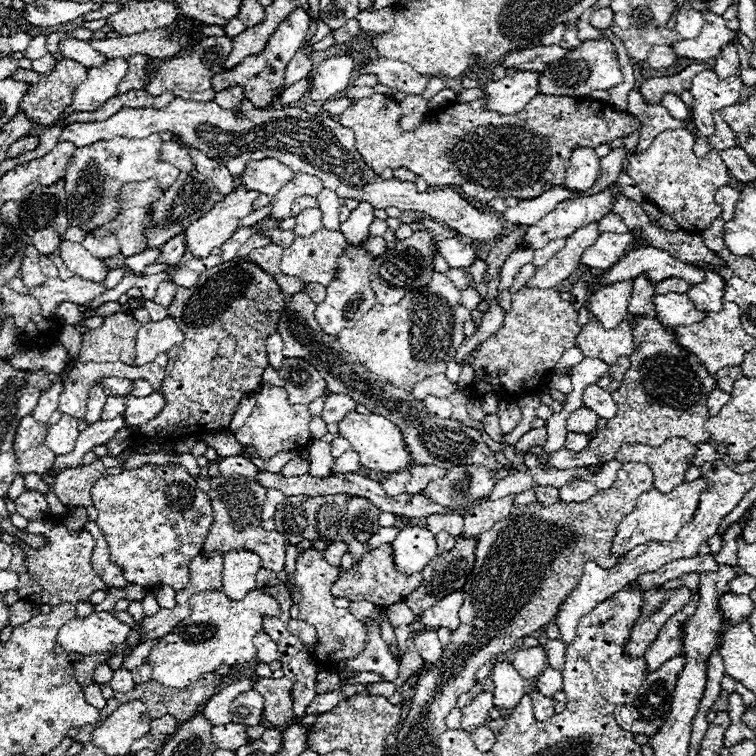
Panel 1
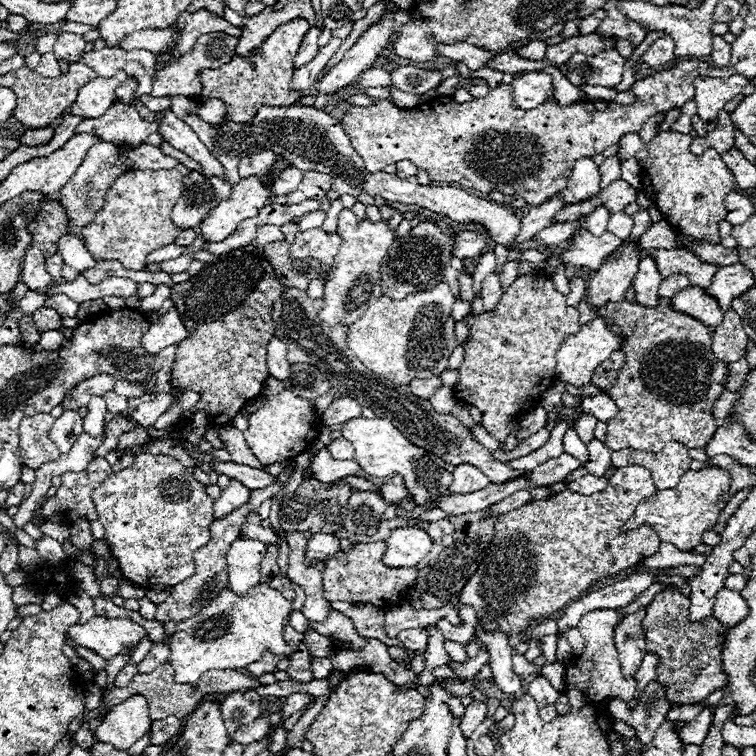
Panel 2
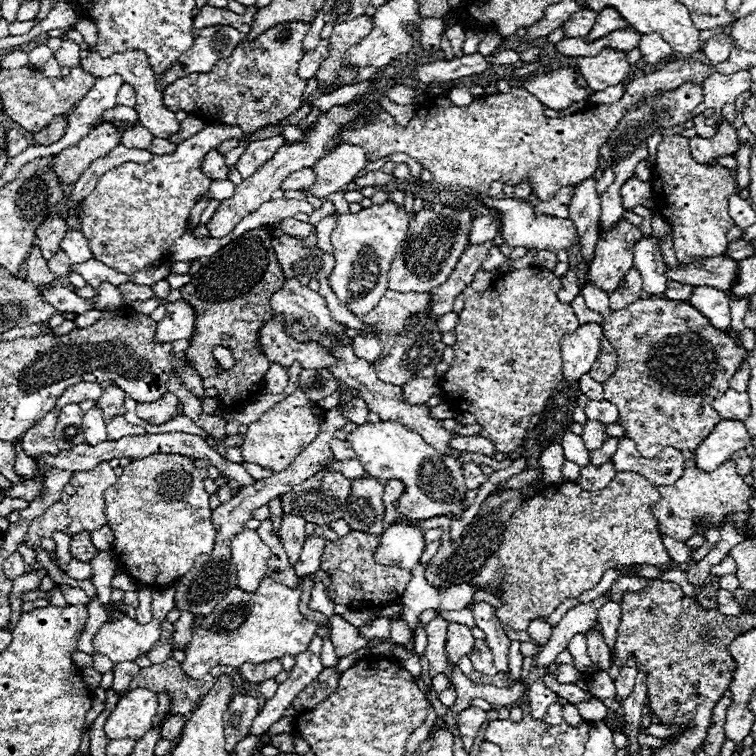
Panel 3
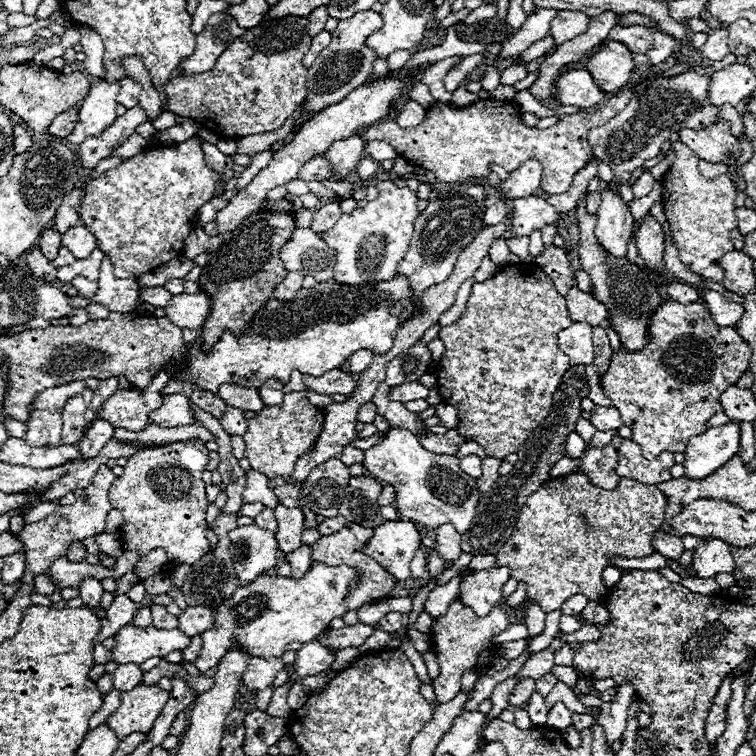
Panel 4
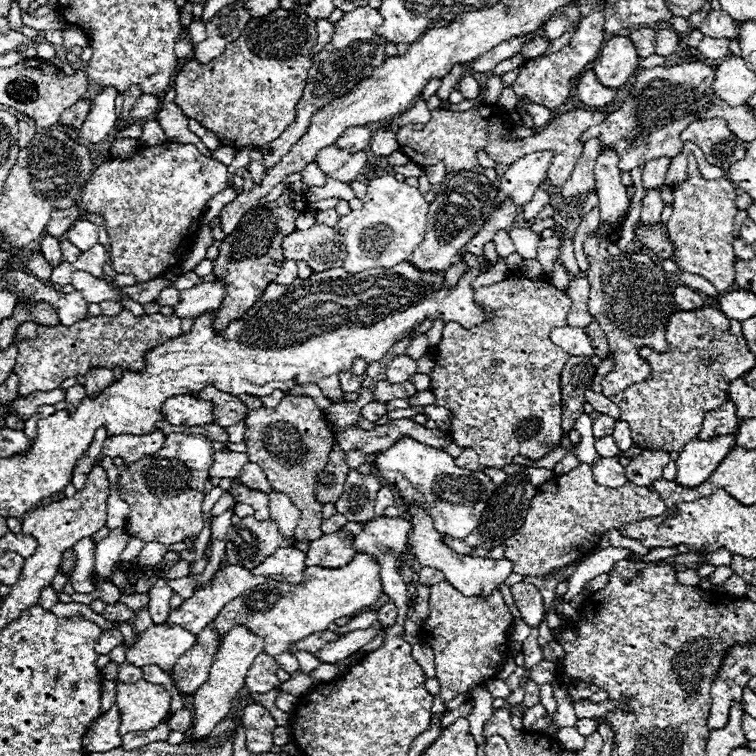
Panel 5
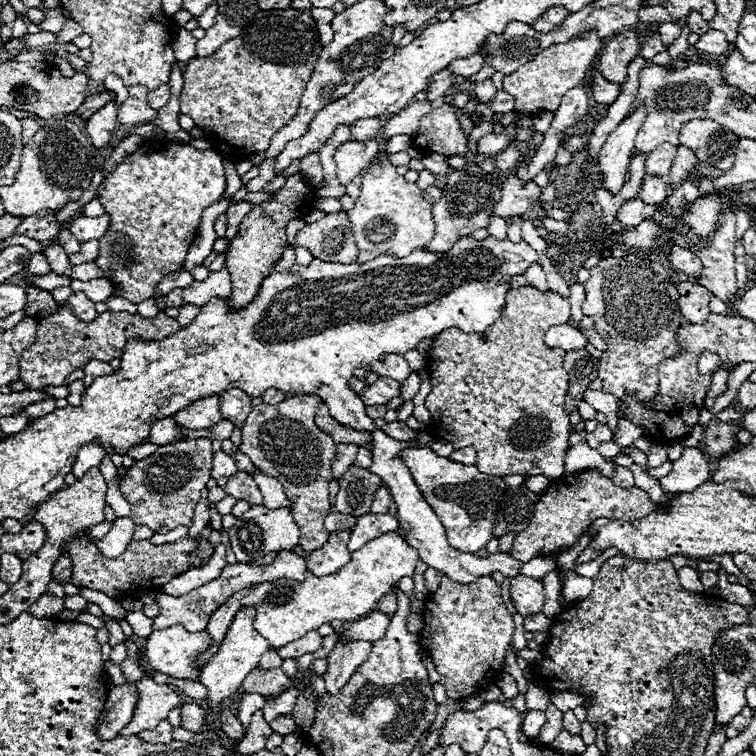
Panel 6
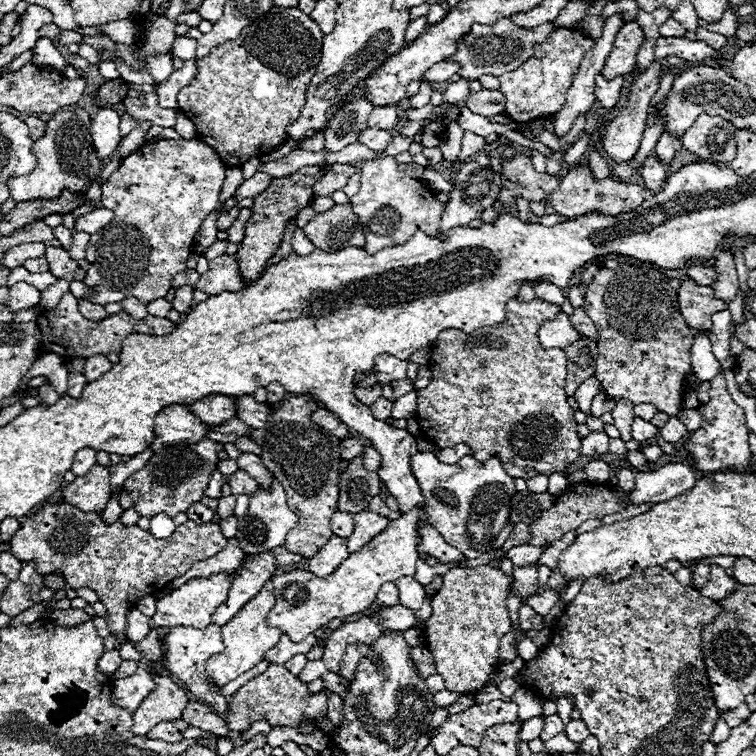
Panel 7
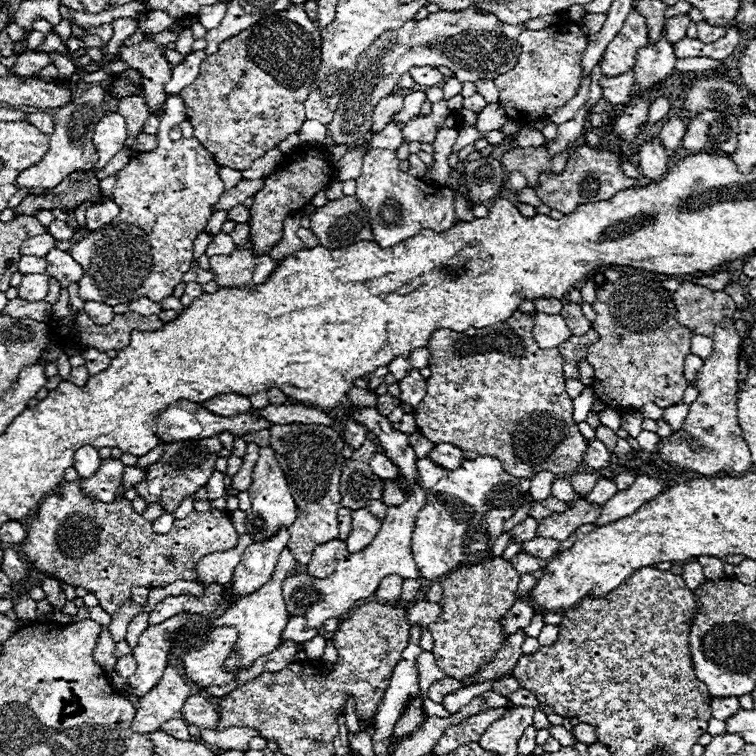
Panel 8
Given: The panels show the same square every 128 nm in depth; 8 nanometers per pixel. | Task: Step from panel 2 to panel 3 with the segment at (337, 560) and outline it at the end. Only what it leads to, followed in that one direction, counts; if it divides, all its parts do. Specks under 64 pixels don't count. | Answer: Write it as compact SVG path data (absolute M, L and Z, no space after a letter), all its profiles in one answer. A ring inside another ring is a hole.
M350 532L344 538L328 542L322 554L322 570L330 576L332 588L340 590L342 594L328 594L334 604L346 604L352 608L358 606L374 606L400 600L402 592L406 590L412 572L398 568L398 566L382 566L374 560L374 552L380 546L380 536L370 536L364 532Z

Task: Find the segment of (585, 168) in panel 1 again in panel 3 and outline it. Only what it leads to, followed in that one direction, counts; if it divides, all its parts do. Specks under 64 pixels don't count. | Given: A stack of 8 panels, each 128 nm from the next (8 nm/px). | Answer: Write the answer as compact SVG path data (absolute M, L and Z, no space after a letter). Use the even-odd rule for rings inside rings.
M588 178L574 188L572 202L568 204L570 220L578 228L584 262L592 260L592 250L598 240L598 218L600 218L600 196L596 192L596 180Z

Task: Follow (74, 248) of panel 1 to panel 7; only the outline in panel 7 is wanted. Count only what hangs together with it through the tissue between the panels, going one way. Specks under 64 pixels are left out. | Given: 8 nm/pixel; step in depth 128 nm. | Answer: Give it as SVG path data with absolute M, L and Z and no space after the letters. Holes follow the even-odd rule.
M98 208L98 210L94 210L94 212L88 212L88 214L84 214L84 216L80 216L78 220L76 220L76 230L80 230L80 232L86 232L86 234L94 234L94 232L98 232L100 228L104 228L110 220L114 218L114 212L112 210L108 210L108 208Z

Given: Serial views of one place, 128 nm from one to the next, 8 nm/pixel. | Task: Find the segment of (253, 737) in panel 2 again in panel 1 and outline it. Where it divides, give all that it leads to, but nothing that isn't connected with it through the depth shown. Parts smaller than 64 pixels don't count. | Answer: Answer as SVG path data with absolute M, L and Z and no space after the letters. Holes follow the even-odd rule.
M226 724L226 726L212 726L210 730L212 742L220 750L236 750L246 744L246 728L240 724Z

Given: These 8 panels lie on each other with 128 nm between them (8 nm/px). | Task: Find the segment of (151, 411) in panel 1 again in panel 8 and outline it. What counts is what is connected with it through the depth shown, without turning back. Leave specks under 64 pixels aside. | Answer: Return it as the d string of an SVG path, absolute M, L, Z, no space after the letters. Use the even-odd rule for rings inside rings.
M220 394L220 398L212 398L212 402L202 402L202 406L216 416L238 416L252 408L250 400L240 394Z

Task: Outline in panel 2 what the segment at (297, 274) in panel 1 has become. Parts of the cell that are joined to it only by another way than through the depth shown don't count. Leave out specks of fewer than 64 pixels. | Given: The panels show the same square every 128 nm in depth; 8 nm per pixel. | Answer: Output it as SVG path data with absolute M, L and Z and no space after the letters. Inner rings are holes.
M312 228L308 232L298 232L294 244L290 244L290 258L294 260L304 260L304 258L316 258L320 264L320 274L318 278L326 278L332 264L334 256L338 254L340 248L340 236L332 232L324 232L322 228Z

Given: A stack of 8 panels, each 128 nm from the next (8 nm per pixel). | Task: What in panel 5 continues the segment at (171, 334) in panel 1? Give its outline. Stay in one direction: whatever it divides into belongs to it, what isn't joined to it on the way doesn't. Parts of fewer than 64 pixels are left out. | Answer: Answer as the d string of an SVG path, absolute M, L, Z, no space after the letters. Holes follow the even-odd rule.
M204 282L180 292L178 304L174 304L174 314L178 318L198 318L206 312L218 310L224 298L222 282Z

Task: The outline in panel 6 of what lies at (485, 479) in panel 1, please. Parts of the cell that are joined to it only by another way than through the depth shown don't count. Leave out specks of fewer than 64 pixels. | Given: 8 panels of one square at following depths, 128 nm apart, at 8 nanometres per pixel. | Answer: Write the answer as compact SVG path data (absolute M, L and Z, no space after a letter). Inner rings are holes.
M466 446L466 448L460 448L456 450L454 454L450 454L450 458L454 462L460 462L460 464L476 464L476 450L472 446Z

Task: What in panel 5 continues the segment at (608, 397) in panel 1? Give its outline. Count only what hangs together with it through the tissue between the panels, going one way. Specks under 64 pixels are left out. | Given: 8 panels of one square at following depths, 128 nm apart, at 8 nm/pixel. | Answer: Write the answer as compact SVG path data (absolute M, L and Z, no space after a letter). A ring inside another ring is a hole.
M600 414L596 420L594 420L594 438L602 438L602 436L608 436L612 434L616 426L616 420L608 414Z

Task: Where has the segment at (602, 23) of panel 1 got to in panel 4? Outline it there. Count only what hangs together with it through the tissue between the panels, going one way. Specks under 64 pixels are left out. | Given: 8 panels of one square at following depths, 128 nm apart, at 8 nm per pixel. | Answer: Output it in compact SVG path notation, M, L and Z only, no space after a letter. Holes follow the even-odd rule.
M562 10L554 22L552 22L552 30L550 36L554 38L556 44L562 44L566 40L572 40L580 34L584 34L588 30L590 18L584 12L572 12L572 10Z

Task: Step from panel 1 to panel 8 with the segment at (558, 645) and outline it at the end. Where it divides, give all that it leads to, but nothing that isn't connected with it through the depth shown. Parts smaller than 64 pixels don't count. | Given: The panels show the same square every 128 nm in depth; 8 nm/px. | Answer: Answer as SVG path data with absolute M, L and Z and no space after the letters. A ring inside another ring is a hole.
M518 552L510 562L512 562L514 570L516 570L520 576L522 576L522 574L534 574L534 572L538 572L538 570L540 570L538 560L536 560L534 556L524 554L524 552Z

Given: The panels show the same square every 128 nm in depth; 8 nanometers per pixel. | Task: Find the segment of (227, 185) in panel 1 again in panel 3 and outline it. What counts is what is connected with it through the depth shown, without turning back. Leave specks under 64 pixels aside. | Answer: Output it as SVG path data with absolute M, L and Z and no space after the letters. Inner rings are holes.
M81 19L74 26L74 29L82 34L84 41L91 47L89 48L90 56L82 58L82 64L80 64L86 72L90 72L94 78L106 78L106 76L112 76L112 74L120 74L128 84L132 84L136 88L136 92L138 92L136 112L138 112L138 118L140 118L140 126L148 128L150 134L156 136L156 138L168 138L168 136L180 132L180 122L176 120L174 112L168 112L166 106L162 104L162 92L158 90L158 78L152 72L148 56L142 50L126 50L126 52L120 52L120 54L112 54L110 58L102 58L98 54L97 48L94 48L98 39L96 25L88 19Z

